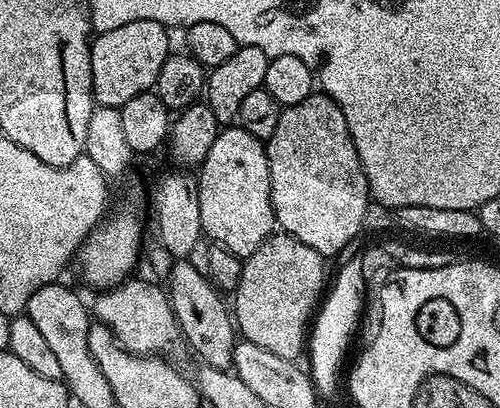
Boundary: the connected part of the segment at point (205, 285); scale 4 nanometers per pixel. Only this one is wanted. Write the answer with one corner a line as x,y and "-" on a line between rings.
174,261
167,277
167,293
173,306
173,315
181,328
184,345
189,345
204,365
224,370
233,365
233,348
235,343
235,319
230,307
223,299
222,291
209,280
192,261

